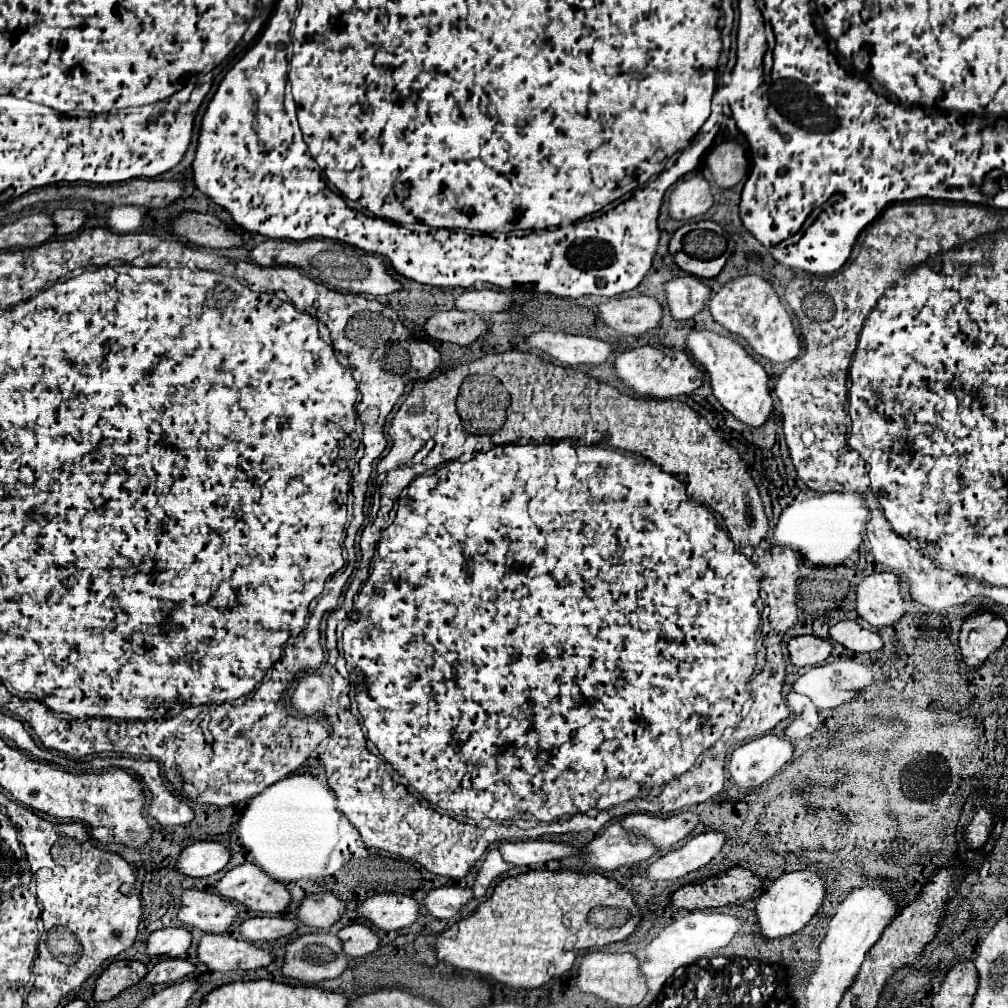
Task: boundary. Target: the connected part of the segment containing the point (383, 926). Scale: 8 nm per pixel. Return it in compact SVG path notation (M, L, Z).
M375 894L359 902L359 916L369 918L379 930L401 930L411 926L419 916L419 904L403 894Z

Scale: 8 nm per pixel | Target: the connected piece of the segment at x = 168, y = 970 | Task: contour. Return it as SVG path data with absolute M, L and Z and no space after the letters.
M175 958L175 960L165 960L165 962L155 964L149 970L149 974L145 976L145 980L151 984L175 984L175 982L191 976L195 970L197 970L197 966L191 964L189 960Z

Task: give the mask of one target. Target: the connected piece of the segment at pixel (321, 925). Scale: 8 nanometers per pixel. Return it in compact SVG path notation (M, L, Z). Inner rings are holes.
M333 894L307 896L307 898L303 898L303 902L297 910L297 920L301 924L307 924L307 926L313 926L319 930L327 930L343 918L345 910L347 910L345 902Z

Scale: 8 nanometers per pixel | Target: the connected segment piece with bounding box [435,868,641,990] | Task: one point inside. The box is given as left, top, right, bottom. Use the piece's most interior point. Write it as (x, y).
(531, 930)

